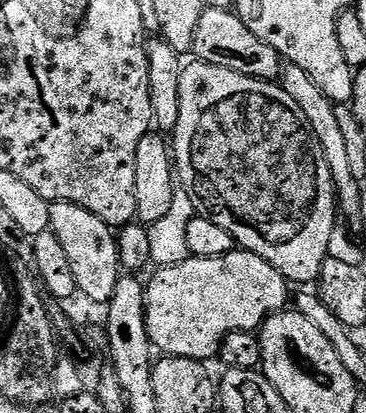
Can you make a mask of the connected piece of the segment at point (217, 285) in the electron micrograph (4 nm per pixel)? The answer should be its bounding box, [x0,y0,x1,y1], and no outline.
[148,250,287,361]

